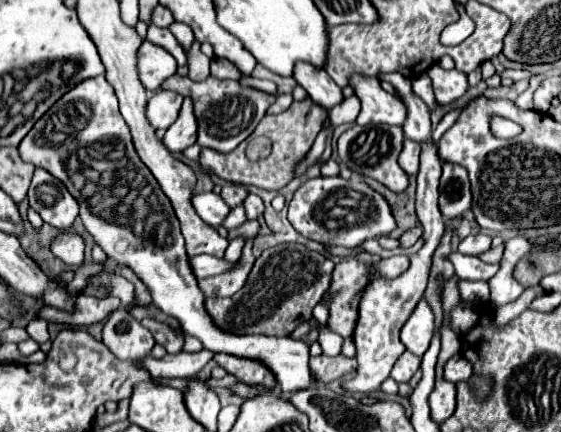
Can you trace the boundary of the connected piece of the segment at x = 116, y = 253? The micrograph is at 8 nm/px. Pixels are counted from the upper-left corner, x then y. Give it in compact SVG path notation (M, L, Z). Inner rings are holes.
M104 75L86 79L84 83L76 85L72 91L62 95L28 131L28 135L20 141L18 153L24 161L32 163L34 167L42 167L48 173L52 173L56 179L60 179L72 197L80 205L80 219L88 233L94 237L94 241L104 249L104 253L120 267L130 267L138 279L150 289L152 301L156 307L160 307L166 315L172 315L180 321L184 331L188 335L198 337L206 349L214 353L232 353L238 357L250 357L260 359L274 371L276 381L280 385L280 391L288 399L292 391L300 391L304 387L316 387L316 379L312 379L310 371L310 347L302 341L294 341L290 337L266 337L266 335L230 335L212 323L210 315L204 309L204 295L196 285L196 277L192 275L192 269L188 265L188 255L184 249L184 237L180 233L180 223L174 215L174 209L168 201L168 197L162 193L158 181L150 175L148 167L140 161L136 155L136 149L130 139L128 125L124 123L120 111L118 111L118 99L112 91L110 83L104 79ZM66 171L98 171L98 179L86 179L82 187L76 187L74 181Z

